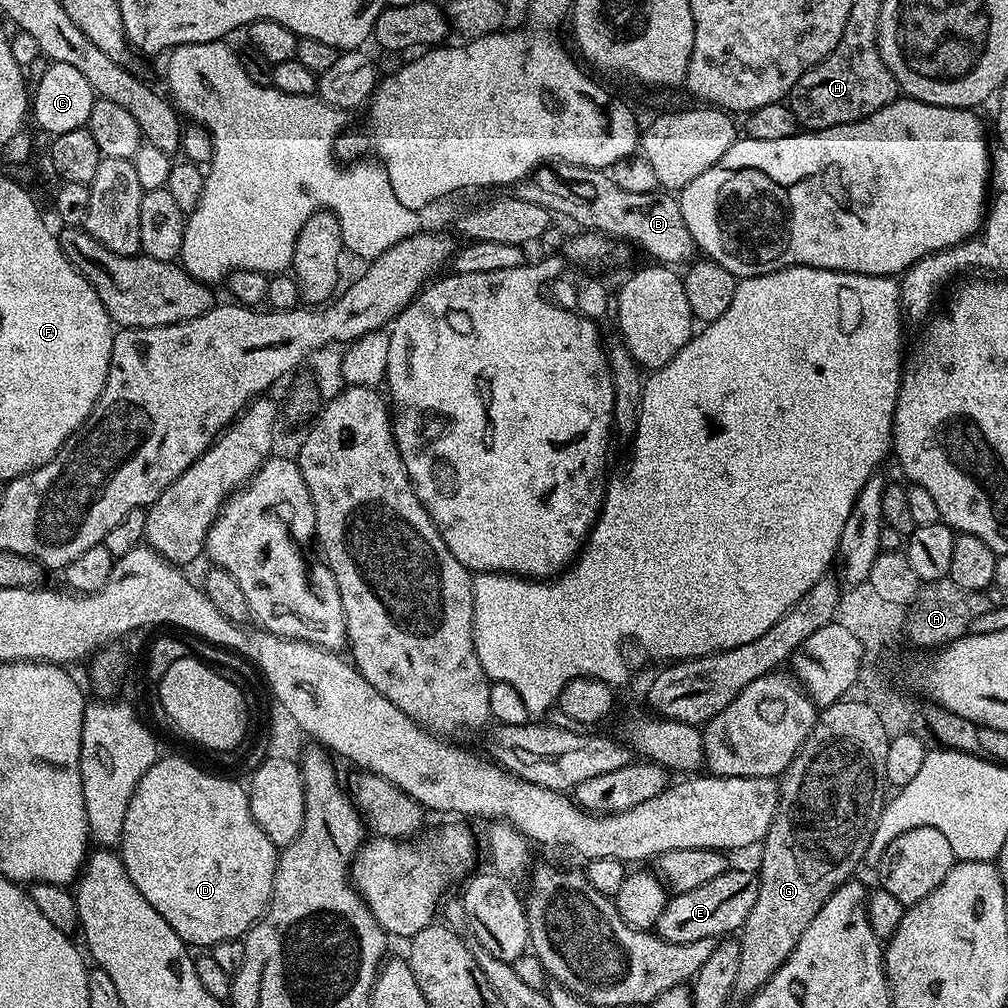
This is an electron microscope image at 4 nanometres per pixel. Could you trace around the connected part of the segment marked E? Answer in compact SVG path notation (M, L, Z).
M755 871L723 872L718 878L706 882L706 886L698 886L698 890L675 893L662 910L654 931L666 942L675 944L698 942L698 938L727 937L743 928L750 910L754 910L759 889L760 878Z

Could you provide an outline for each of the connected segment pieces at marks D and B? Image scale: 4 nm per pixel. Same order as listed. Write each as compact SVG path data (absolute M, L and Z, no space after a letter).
M161 755L142 774L126 810L126 826L122 826L118 851L130 880L138 886L138 894L193 949L208 950L218 942L247 936L268 909L278 849L266 838L258 822L254 822L245 785L235 784L224 776L211 776L206 769L180 756Z
M551 163L540 165L515 185L514 194L526 202L534 202L537 206L542 206L547 212L557 217L565 216L566 219L573 220L574 223L580 224L576 226L581 229L603 234L616 242L629 240L630 243L637 244L646 255L653 256L651 258L653 261L665 266L684 266L693 259L692 252L697 251L697 246L692 241L690 229L686 226L686 218L682 218L680 202L675 195L664 190L635 192L632 188L623 188L608 177L607 171L598 168L580 168L578 172L580 180L567 180L566 177L559 176L552 168L555 167Z

